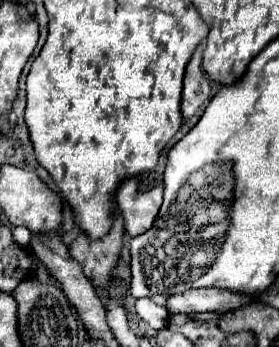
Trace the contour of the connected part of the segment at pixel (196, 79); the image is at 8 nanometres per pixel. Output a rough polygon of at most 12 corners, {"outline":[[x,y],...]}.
{"outline":[[197,46],[185,70],[181,116],[189,120],[211,92]]}

